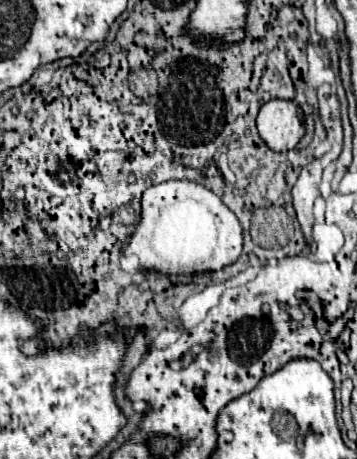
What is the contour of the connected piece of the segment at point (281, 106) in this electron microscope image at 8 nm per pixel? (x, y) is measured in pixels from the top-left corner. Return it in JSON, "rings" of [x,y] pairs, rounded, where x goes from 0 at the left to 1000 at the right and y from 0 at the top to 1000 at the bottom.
{"rings":[[[818,218],[745,222],[717,257],[734,305],[768,331],[818,327],[852,296],[852,244]]]}

